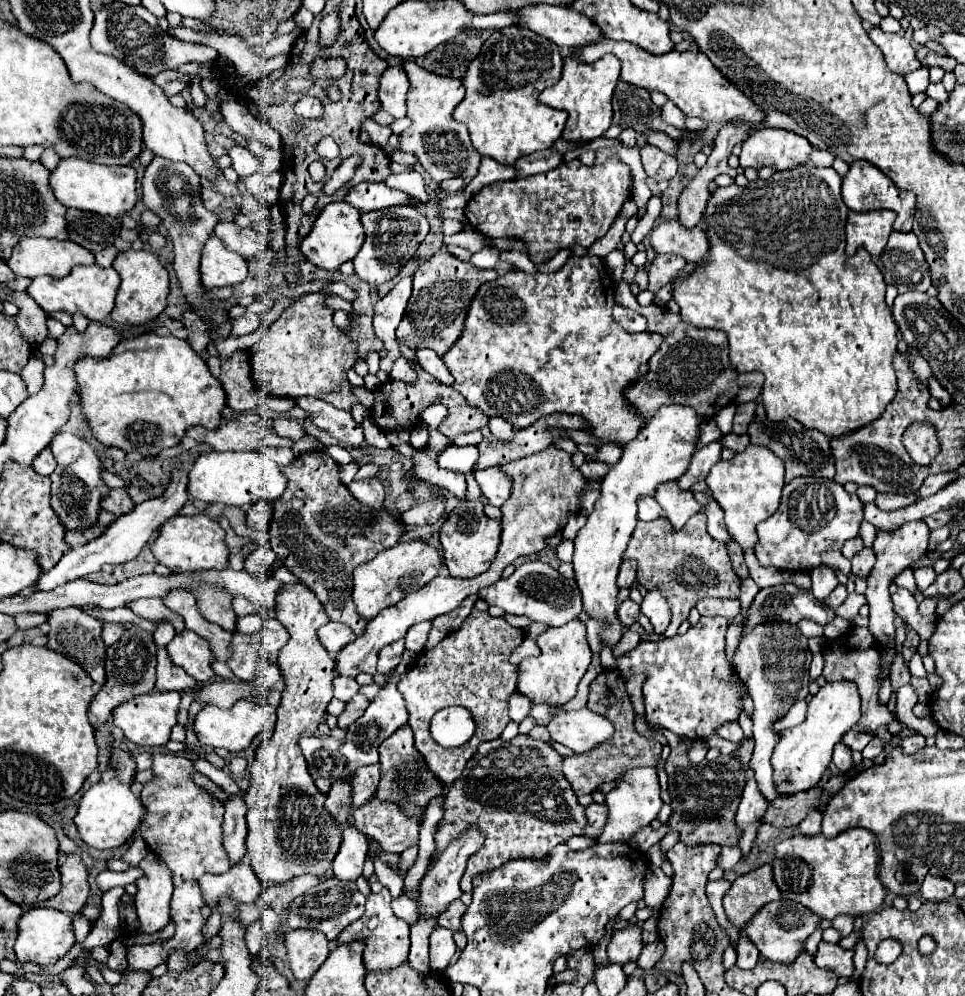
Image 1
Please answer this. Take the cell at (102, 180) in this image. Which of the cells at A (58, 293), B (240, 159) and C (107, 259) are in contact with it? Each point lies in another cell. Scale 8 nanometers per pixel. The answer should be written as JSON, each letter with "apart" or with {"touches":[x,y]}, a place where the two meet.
{"A":"apart","B":"apart","C":"apart"}

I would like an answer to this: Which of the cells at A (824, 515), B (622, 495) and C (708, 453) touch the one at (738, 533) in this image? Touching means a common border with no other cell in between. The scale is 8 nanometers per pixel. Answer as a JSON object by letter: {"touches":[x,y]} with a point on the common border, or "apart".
{"A":{"touches":[767,517]},"B":"apart","C":{"touches":[712,467]}}

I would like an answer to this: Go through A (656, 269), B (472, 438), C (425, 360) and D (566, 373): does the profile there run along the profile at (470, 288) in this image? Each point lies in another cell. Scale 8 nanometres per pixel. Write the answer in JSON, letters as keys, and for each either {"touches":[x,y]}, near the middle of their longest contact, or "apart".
{"A":"apart","B":"apart","C":{"touches":[430,349]},"D":{"touches":[466,313]}}

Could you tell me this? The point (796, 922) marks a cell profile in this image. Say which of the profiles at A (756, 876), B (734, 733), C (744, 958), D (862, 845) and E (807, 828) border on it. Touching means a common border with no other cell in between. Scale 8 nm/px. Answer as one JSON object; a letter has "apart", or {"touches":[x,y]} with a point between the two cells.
{"A":{"touches":[758,910]},"B":"apart","C":{"touches":[751,942]},"D":{"touches":[803,906]},"E":"apart"}

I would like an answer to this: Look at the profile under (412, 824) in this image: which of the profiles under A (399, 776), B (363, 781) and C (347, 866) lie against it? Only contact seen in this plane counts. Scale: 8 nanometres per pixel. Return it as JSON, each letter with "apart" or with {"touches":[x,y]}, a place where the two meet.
{"A":{"touches":[398,805]},"B":{"touches":[364,802]},"C":{"touches":[362,832]}}

